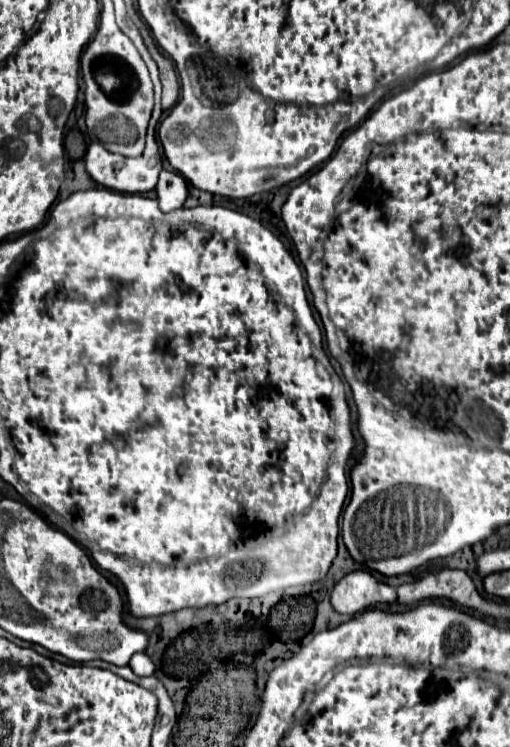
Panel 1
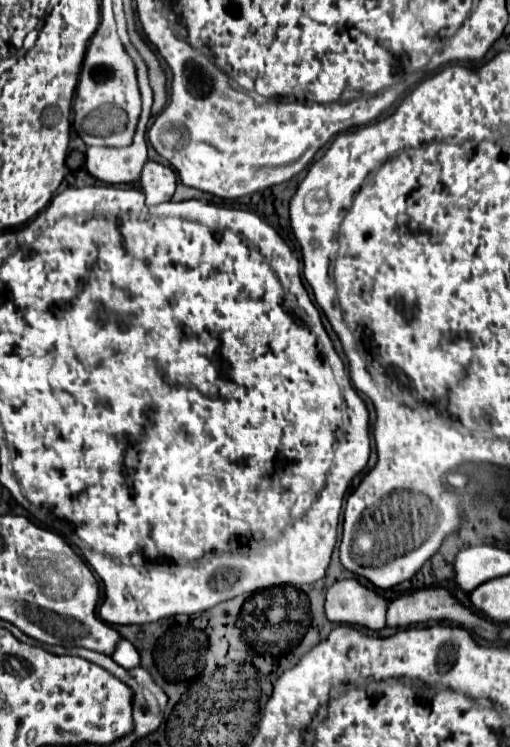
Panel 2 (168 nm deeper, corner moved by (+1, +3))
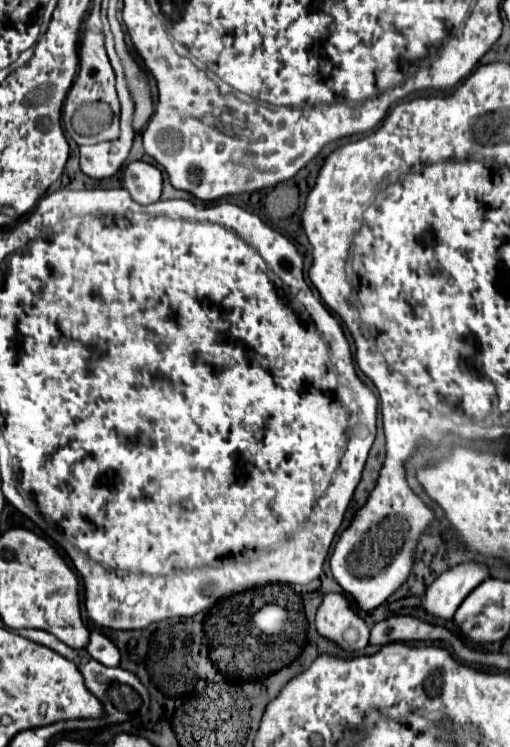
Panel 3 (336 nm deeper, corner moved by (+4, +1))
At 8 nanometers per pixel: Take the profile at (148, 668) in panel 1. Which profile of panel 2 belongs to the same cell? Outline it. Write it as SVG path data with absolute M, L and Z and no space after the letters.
M122 640L118 644L116 652L112 654L112 660L118 662L120 666L124 666L124 668L138 668L140 666L140 654L134 648L134 644L128 642L128 640Z

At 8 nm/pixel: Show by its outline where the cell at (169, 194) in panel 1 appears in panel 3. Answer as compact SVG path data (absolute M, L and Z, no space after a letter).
M127 162L123 168L123 184L135 202L151 204L161 196L163 176L147 162Z

